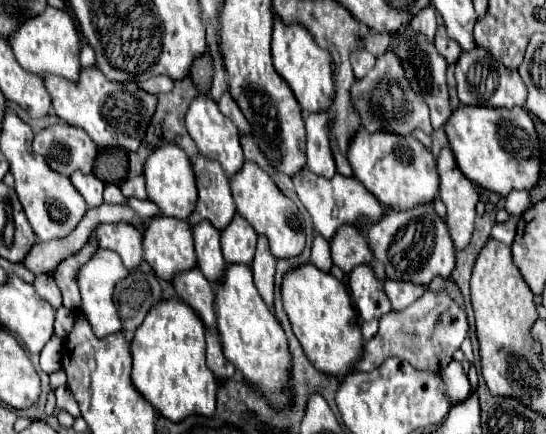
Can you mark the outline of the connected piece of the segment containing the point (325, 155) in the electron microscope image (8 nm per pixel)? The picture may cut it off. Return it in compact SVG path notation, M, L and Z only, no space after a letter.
M310 114L306 118L306 158L308 168L316 174L324 174L326 178L332 178L334 174L334 158L330 150L330 132L332 118L328 114Z

